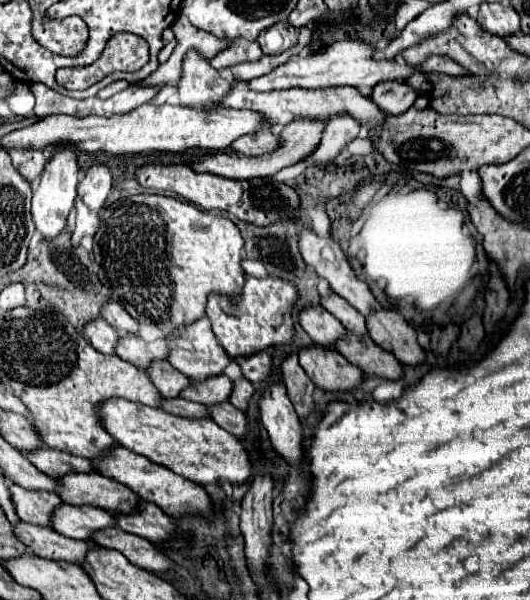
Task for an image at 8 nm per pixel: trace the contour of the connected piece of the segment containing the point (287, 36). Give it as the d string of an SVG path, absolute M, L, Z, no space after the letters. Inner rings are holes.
M277 22L273 24L273 28L265 28L265 32L261 32L257 42L263 48L263 52L269 56L277 56L289 50L291 46L295 46L295 42L291 42L291 24Z

